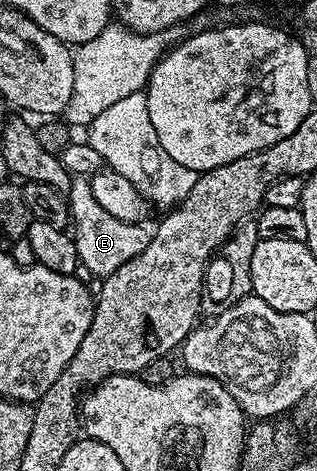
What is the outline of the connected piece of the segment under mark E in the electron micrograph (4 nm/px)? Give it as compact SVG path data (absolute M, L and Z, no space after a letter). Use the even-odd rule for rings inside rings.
M77 178L69 185L67 193L69 215L71 217L71 235L77 247L77 258L82 269L86 268L96 278L106 278L119 270L128 260L147 250L150 233L140 224L119 222L112 214L107 214L91 190L89 180Z

